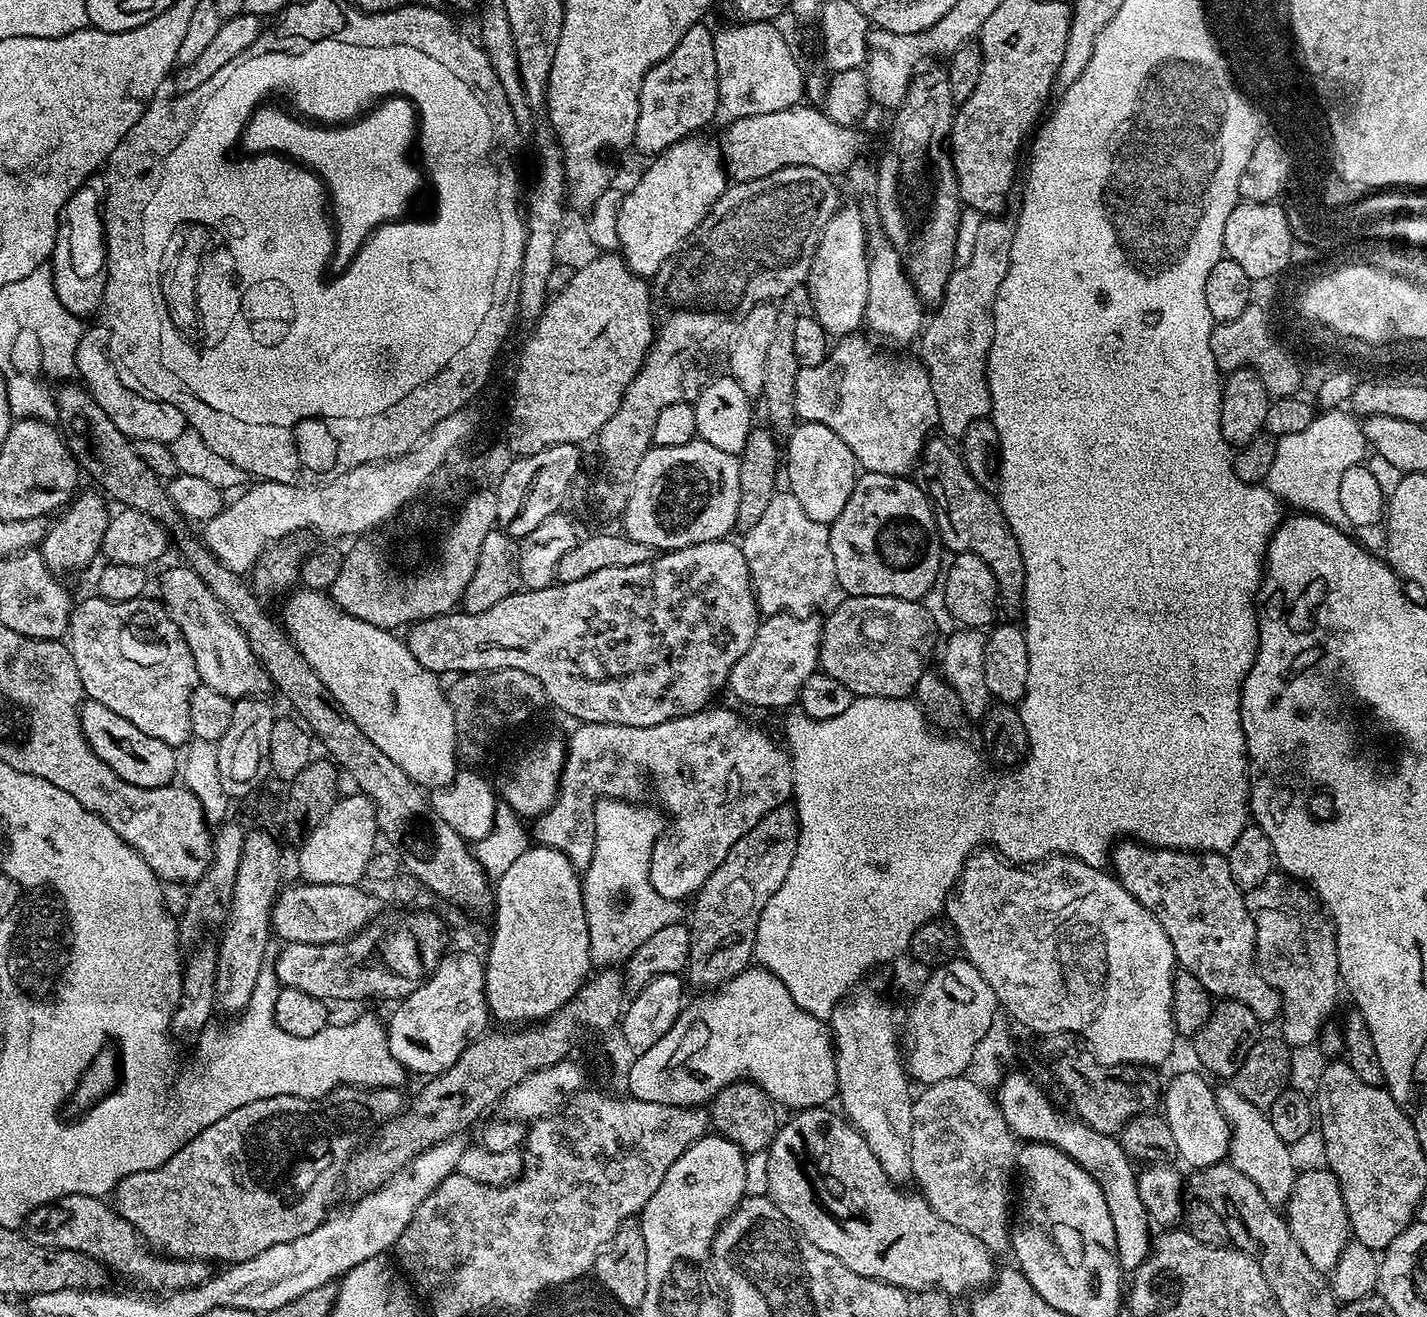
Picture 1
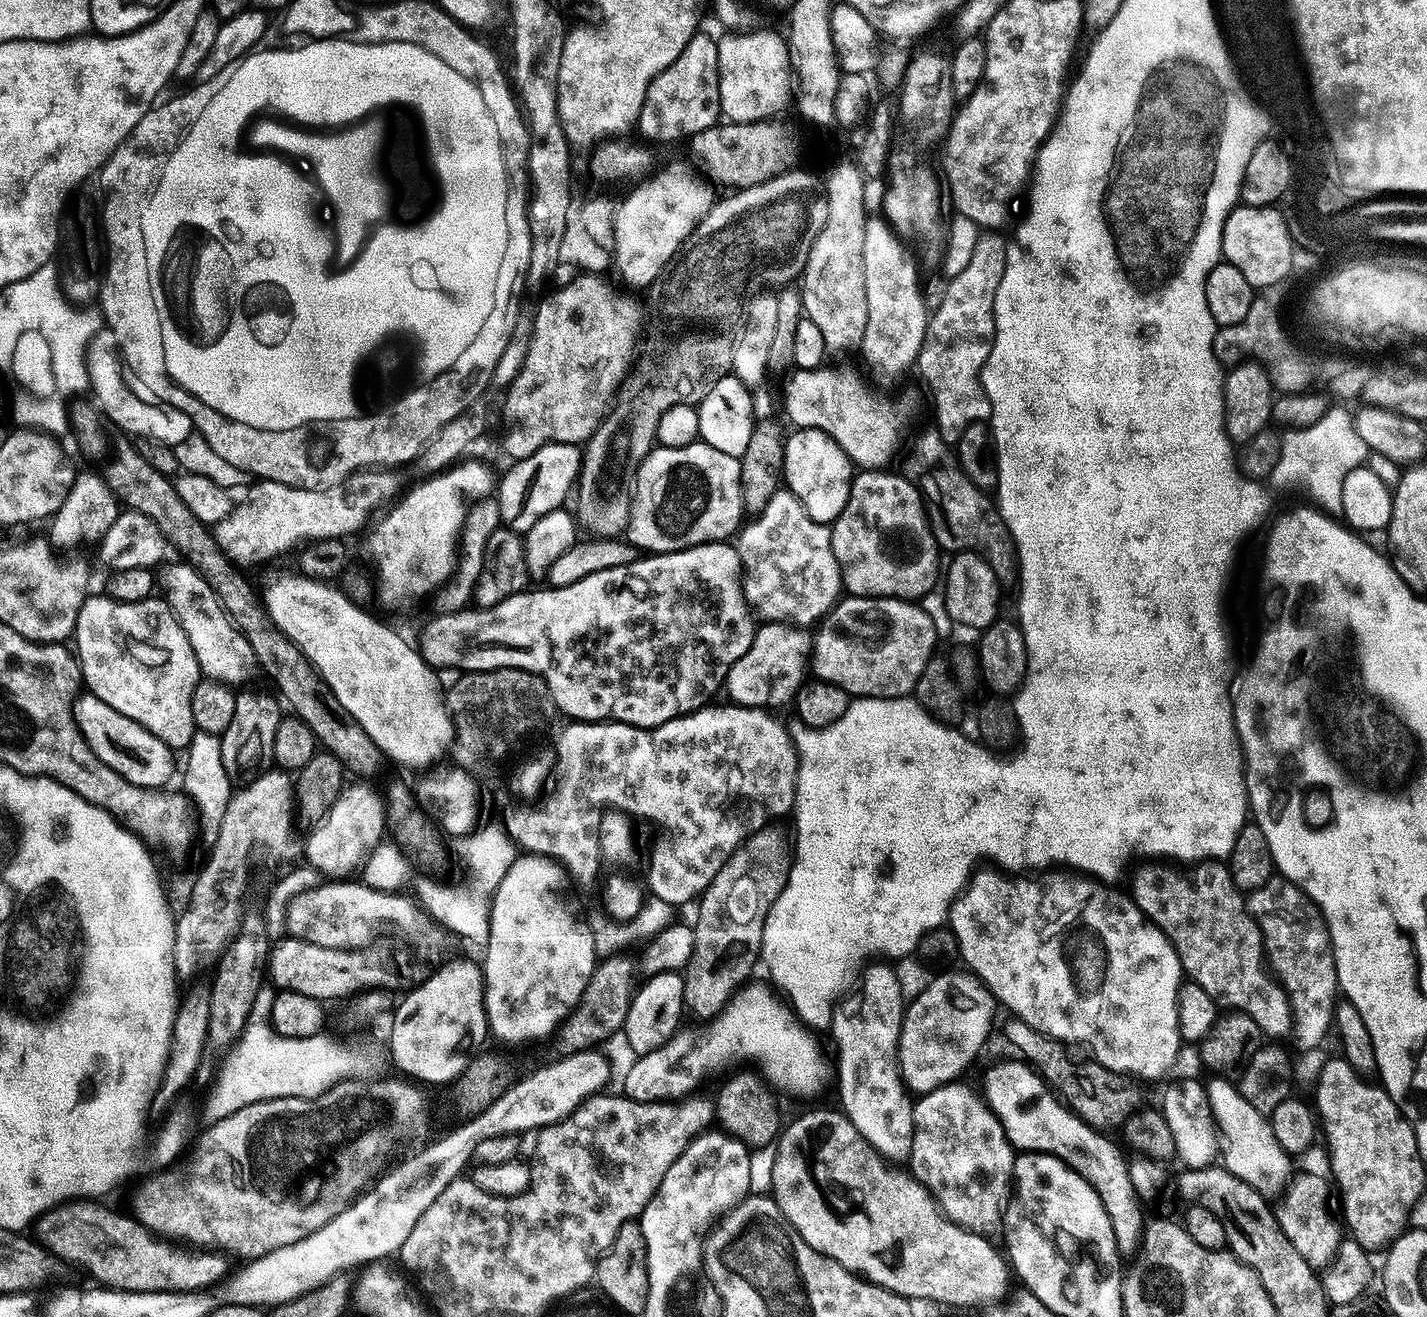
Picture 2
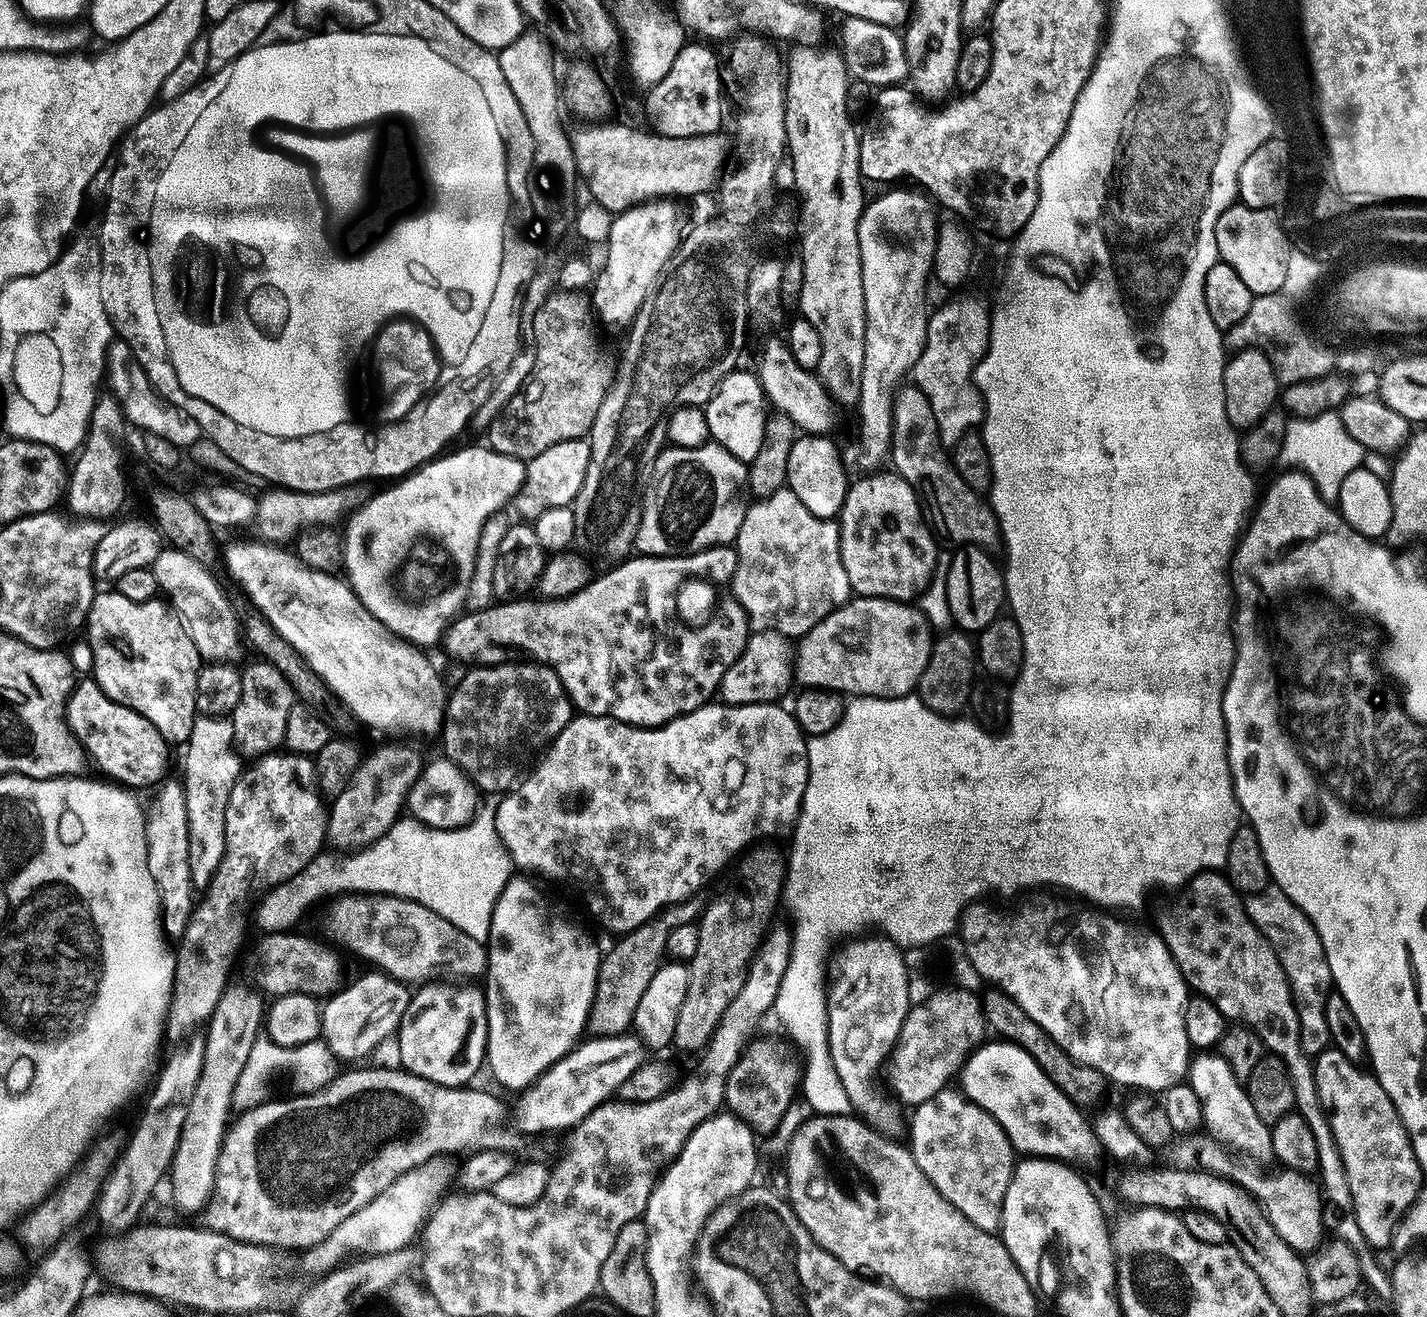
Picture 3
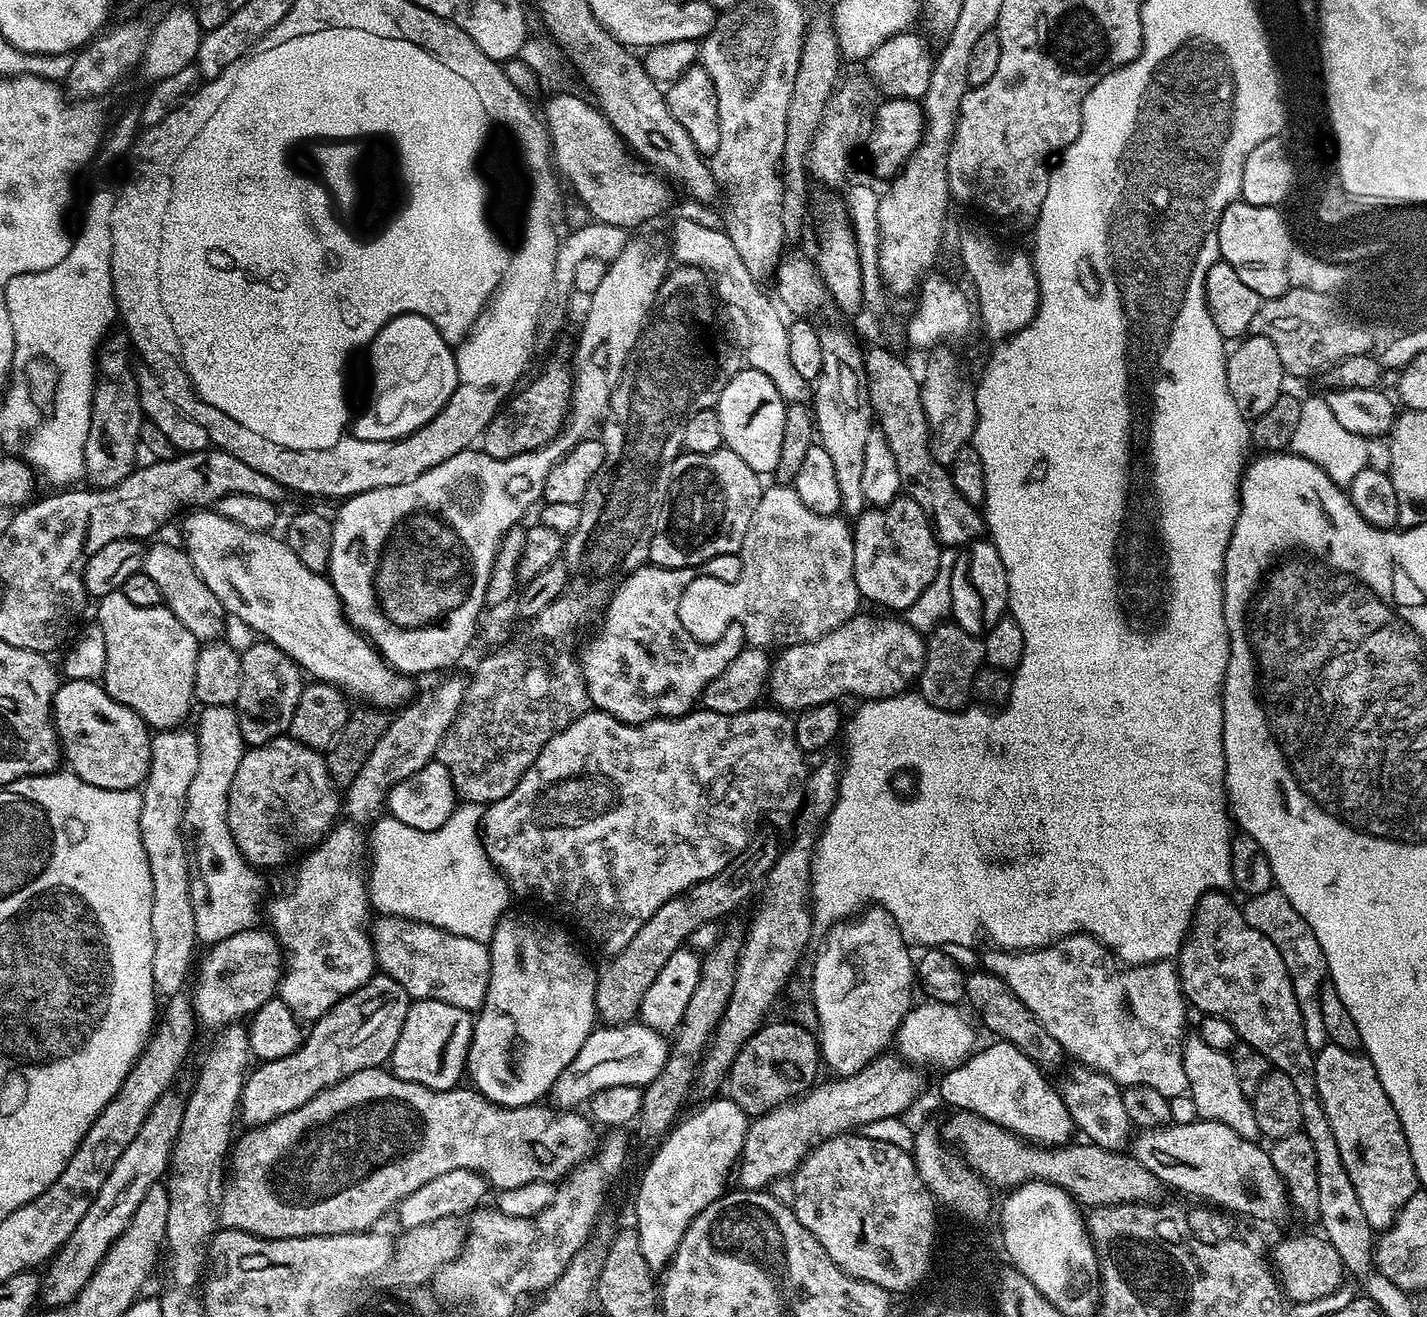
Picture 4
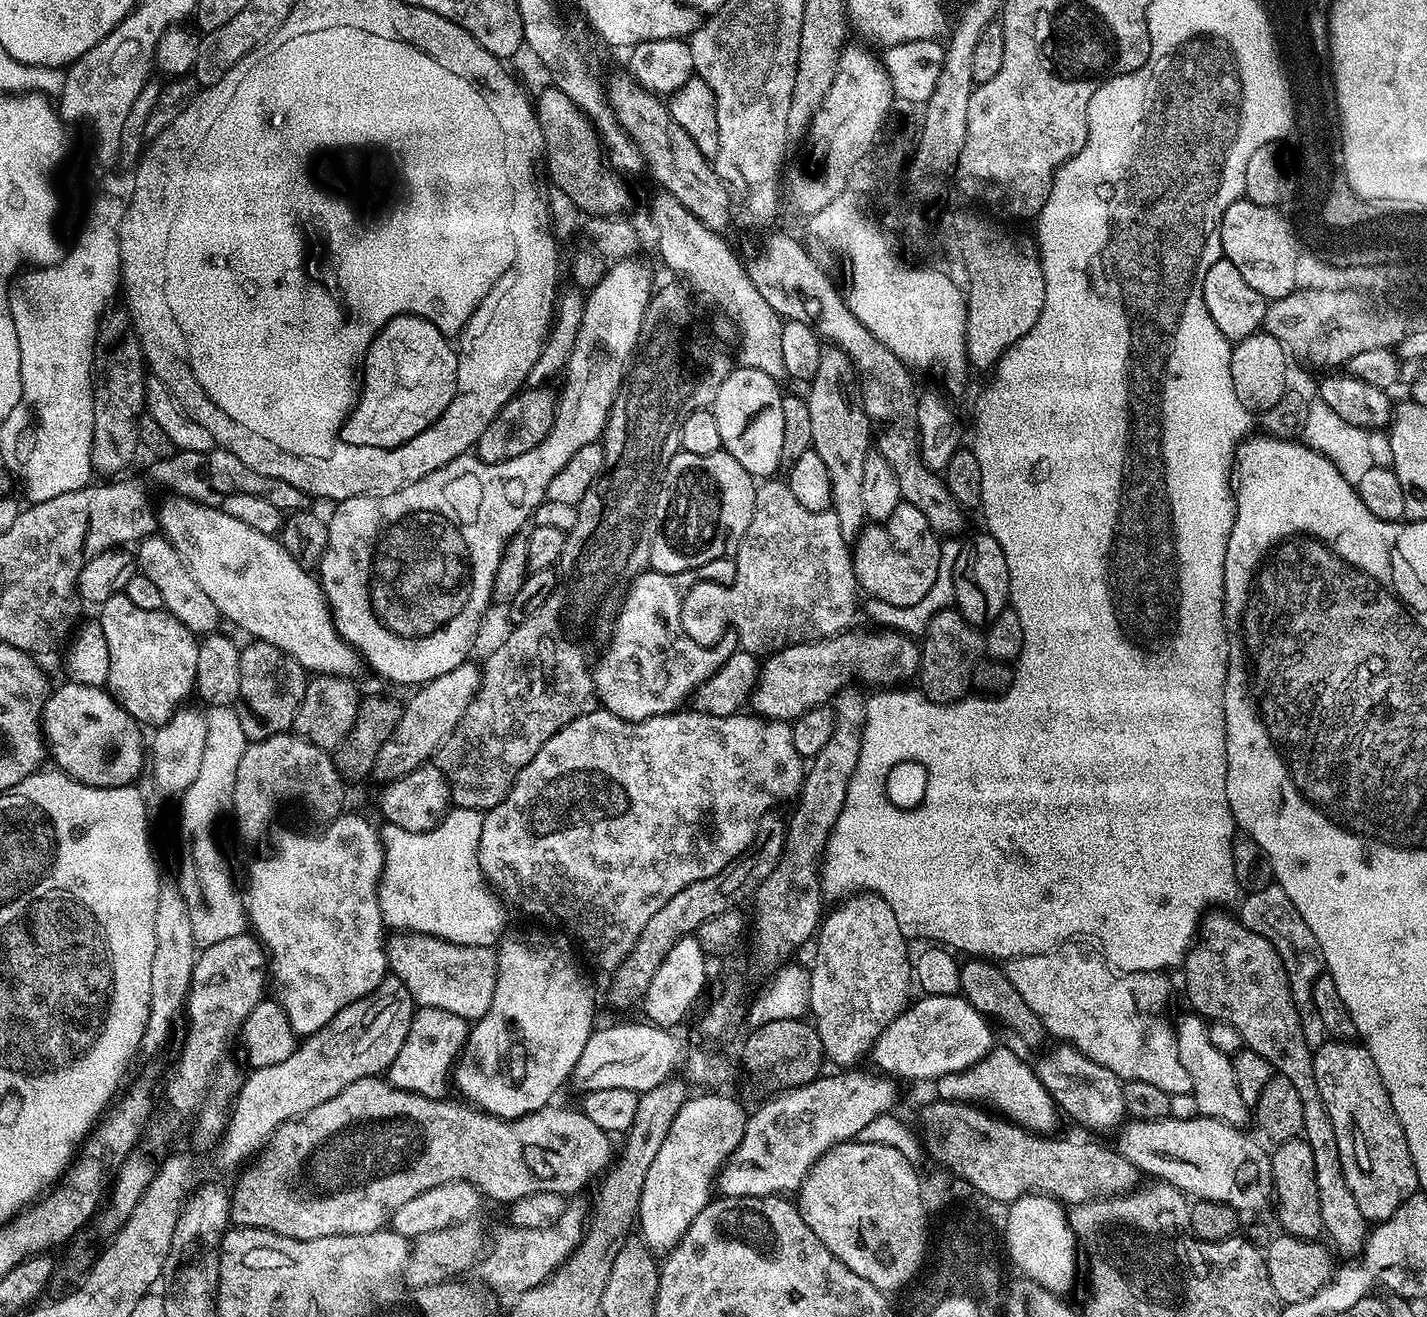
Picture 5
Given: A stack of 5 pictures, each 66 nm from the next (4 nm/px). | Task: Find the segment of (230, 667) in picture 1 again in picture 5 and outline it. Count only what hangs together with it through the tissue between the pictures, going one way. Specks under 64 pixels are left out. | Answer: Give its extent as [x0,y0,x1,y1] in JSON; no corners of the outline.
[134,535,222,634]

